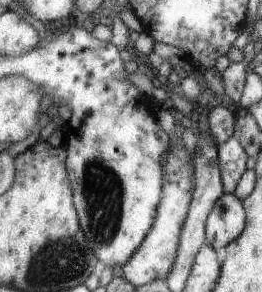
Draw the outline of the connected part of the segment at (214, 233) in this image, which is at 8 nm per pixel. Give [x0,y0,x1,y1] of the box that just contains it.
[206,193,244,249]

